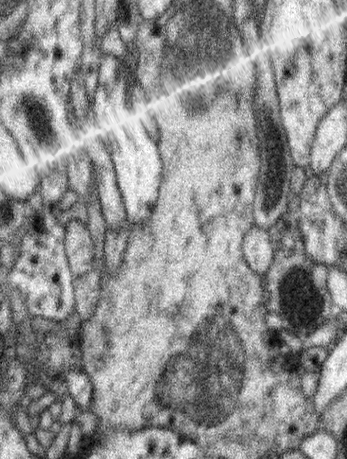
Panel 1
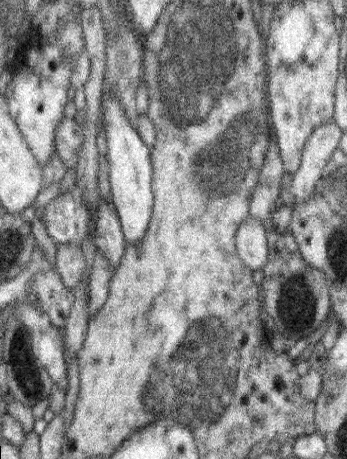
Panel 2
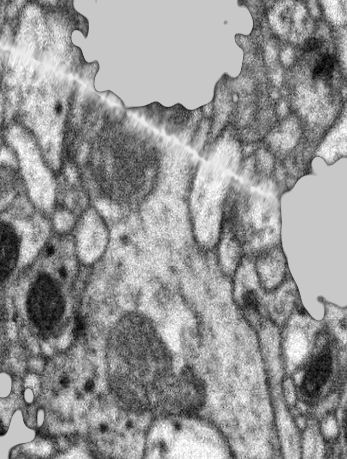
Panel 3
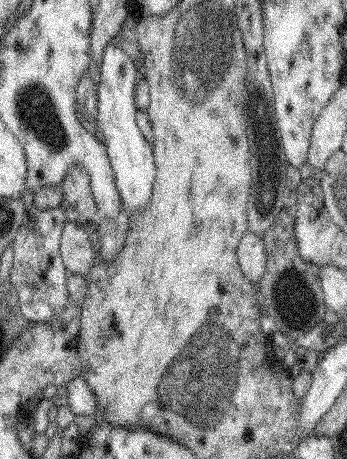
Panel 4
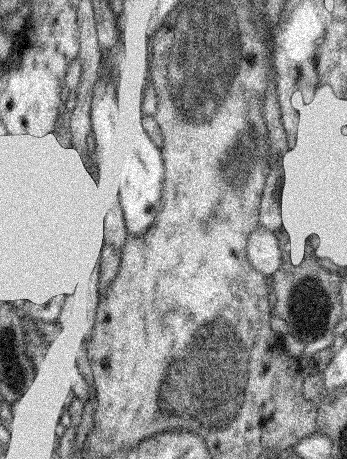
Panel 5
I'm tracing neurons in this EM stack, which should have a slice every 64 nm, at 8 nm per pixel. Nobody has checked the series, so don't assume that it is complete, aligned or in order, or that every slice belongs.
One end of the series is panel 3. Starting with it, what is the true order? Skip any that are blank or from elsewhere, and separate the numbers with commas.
3, 2, 5, 1, 4

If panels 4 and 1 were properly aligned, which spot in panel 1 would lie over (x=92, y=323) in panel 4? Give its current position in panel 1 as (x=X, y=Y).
(x=97, y=320)

